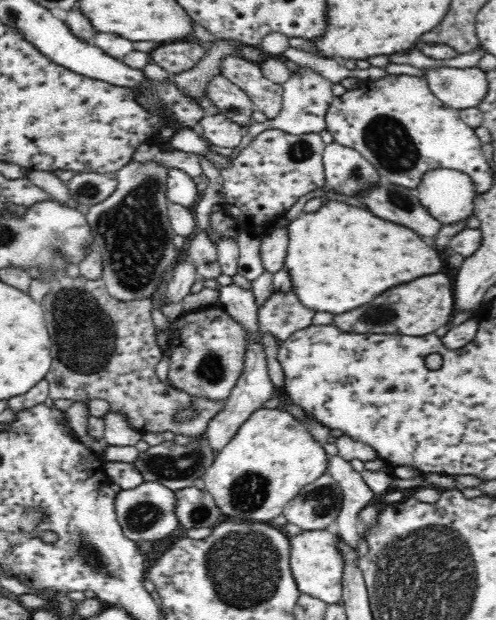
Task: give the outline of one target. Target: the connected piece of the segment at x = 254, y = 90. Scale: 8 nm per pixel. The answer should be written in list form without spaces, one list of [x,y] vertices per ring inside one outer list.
[[[234,54],[226,55],[220,61],[220,72],[228,81],[240,87],[253,102],[272,120],[282,110],[283,86],[263,76],[260,64]]]

